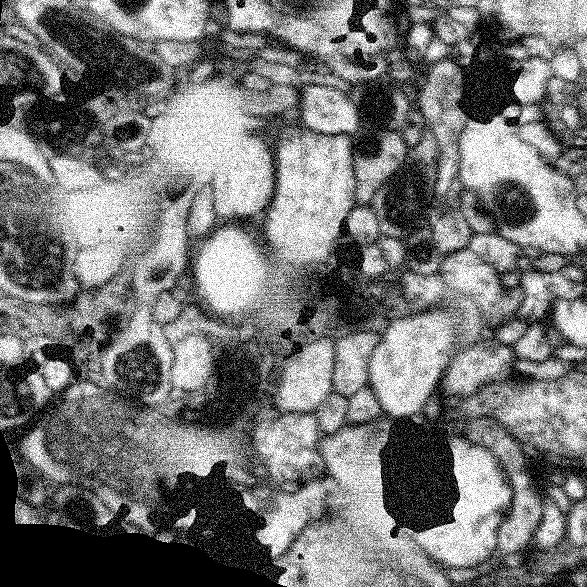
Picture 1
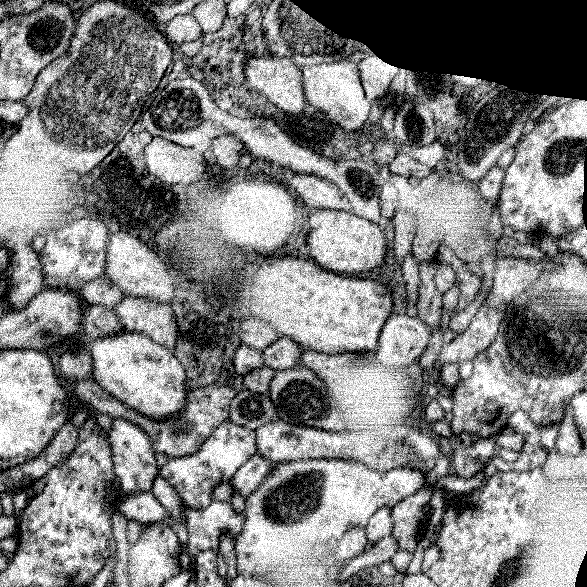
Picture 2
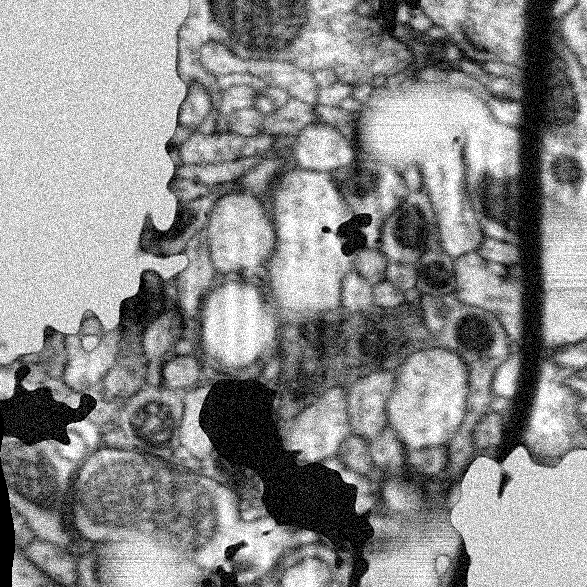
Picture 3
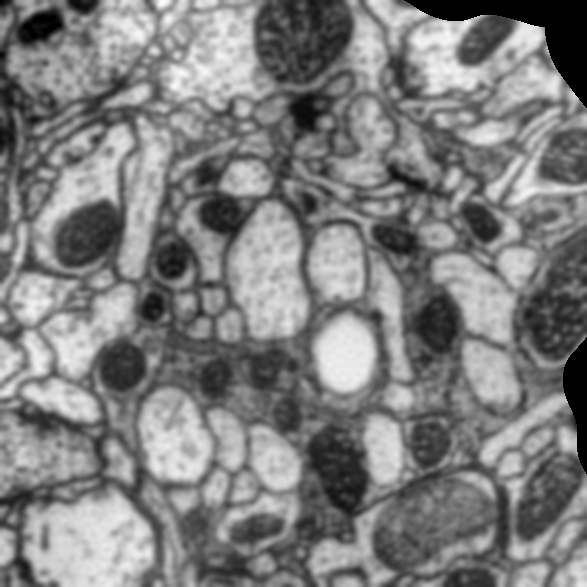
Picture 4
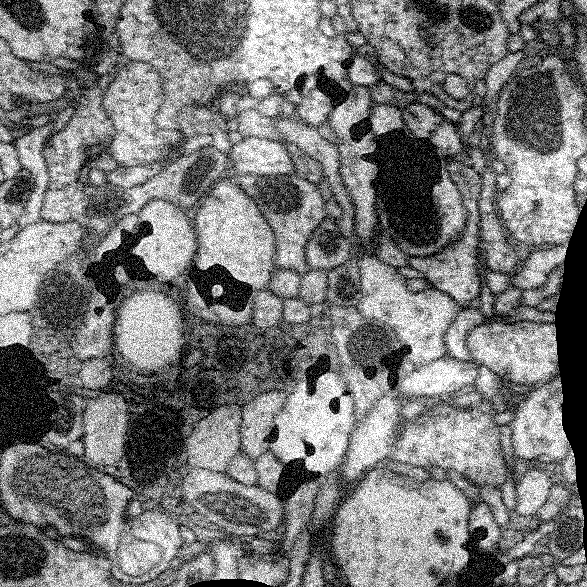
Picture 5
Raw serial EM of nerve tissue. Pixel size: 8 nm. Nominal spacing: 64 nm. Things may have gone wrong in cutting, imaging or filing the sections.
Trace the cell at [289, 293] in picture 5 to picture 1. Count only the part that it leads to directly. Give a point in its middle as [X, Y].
[361, 224]

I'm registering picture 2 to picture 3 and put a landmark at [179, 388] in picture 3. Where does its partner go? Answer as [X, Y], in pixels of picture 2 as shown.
[205, 144]

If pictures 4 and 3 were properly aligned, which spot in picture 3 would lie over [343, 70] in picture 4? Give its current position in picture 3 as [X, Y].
[213, 48]

